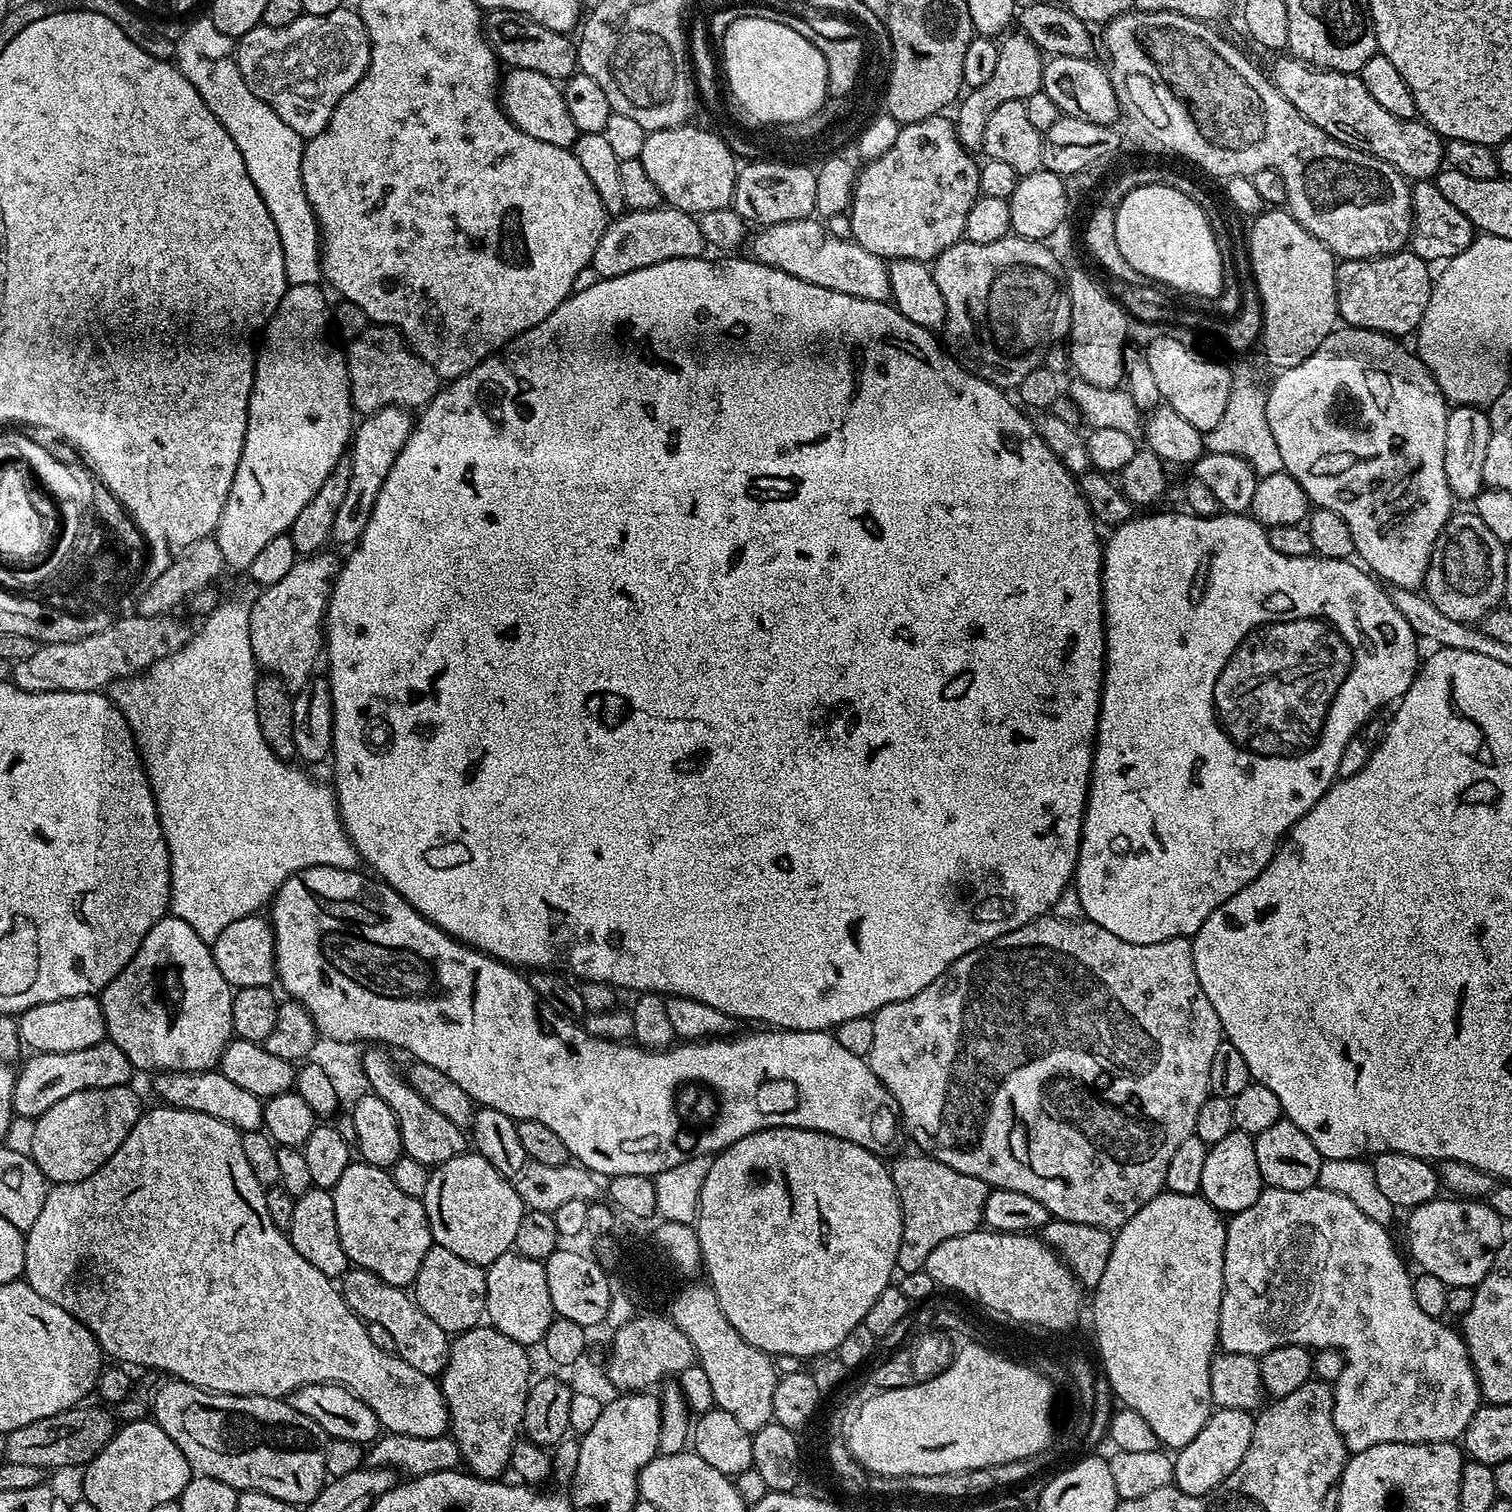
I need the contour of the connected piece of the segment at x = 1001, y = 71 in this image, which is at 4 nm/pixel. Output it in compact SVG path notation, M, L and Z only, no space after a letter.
M1016 30L1005 35L999 41L999 45L994 74L990 74L990 78L986 78L982 86L971 89L955 109L956 137L958 142L962 142L962 146L969 150L982 149L982 130L986 130L986 118L990 118L990 114L994 114L994 110L998 110L1002 102L1026 101L1030 98L1030 94L1041 91L1042 88L1042 74L1046 60L1035 42L1023 32Z

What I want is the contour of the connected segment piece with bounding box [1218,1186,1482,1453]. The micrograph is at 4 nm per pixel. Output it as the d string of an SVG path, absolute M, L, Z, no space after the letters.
M1265 1187L1260 1197L1246 1210L1235 1213L1227 1221L1226 1246L1224 1247L1224 1293L1220 1307L1220 1339L1219 1347L1225 1352L1246 1354L1257 1358L1265 1356L1270 1350L1297 1344L1309 1350L1333 1348L1344 1356L1344 1369L1335 1381L1332 1389L1332 1421L1343 1438L1349 1453L1370 1450L1370 1446L1378 1446L1386 1442L1406 1442L1407 1444L1433 1444L1434 1442L1456 1442L1461 1439L1470 1426L1470 1418L1482 1407L1480 1383L1468 1357L1468 1347L1464 1344L1463 1335L1452 1328L1447 1328L1443 1319L1426 1314L1418 1307L1412 1289L1413 1273L1408 1272L1396 1244L1392 1241L1389 1229L1383 1224L1374 1222L1374 1218L1366 1218L1350 1198L1342 1198L1342 1194L1334 1194L1322 1187L1306 1190L1278 1190Z

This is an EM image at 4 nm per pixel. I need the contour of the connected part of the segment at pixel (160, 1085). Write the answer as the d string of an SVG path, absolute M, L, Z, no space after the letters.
M219 1070L206 1072L166 1072L155 1073L156 1081L152 1088L161 1105L170 1108L186 1108L195 1112L210 1114L227 1124L233 1125L241 1132L255 1132L263 1127L264 1107L261 1097L247 1093L242 1086L235 1085L231 1078L226 1078Z

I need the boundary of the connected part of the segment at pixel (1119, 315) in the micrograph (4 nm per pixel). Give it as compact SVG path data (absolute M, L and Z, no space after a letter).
M1069 271L1066 283L1070 294L1070 330L1066 347L1071 371L1093 386L1119 389L1125 383L1124 343L1128 340L1130 317L1109 289L1091 280L1086 273Z

